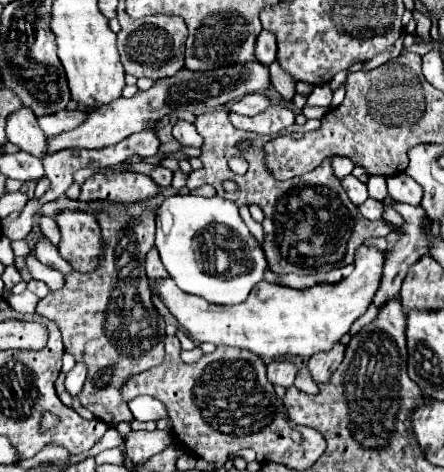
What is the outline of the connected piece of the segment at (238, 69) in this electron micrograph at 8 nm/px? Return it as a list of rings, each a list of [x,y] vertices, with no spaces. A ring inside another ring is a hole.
[[[257,60],[245,64],[245,66],[229,66],[225,70],[213,70],[213,74],[197,74],[189,72],[187,68],[181,68],[175,76],[157,80],[155,86],[147,92],[139,92],[133,98],[119,98],[119,102],[111,102],[109,106],[95,108],[87,114],[81,126],[61,132],[53,138],[47,138],[47,154],[65,150],[65,148],[105,148],[111,144],[121,142],[123,138],[141,132],[149,126],[155,126],[159,118],[163,118],[169,112],[185,112],[185,110],[199,110],[203,114],[205,110],[219,108],[221,104],[251,94],[251,92],[263,92],[269,86],[269,70],[261,66]]]

